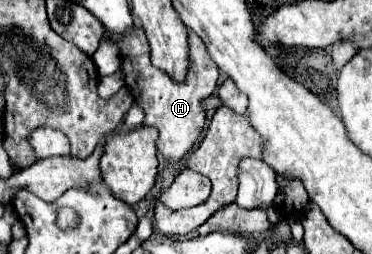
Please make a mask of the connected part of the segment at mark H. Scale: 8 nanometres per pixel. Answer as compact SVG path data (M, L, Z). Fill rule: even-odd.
M141 27L127 33L123 37L123 41L119 43L121 61L123 61L121 67L125 69L125 75L127 75L127 87L131 89L135 103L139 103L145 109L143 123L159 129L157 149L165 159L173 159L173 161L181 161L191 151L197 137L201 135L201 129L205 125L205 111L201 107L201 99L209 97L215 91L217 75L219 75L217 65L213 63L213 59L209 59L205 45L201 43L201 39L197 39L197 35L193 35L193 31L189 31L189 43L191 43L189 79L181 85L171 81L169 75L165 75L163 71L159 71L157 67L151 65L149 43L147 43Z

